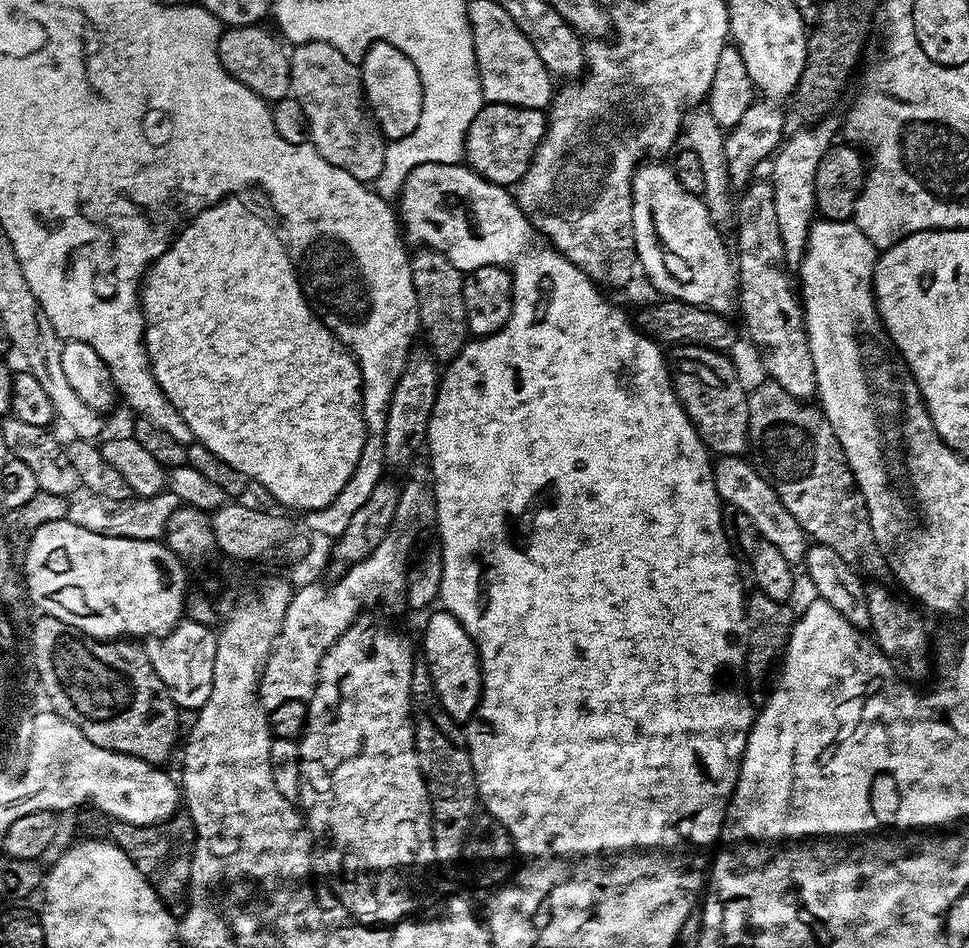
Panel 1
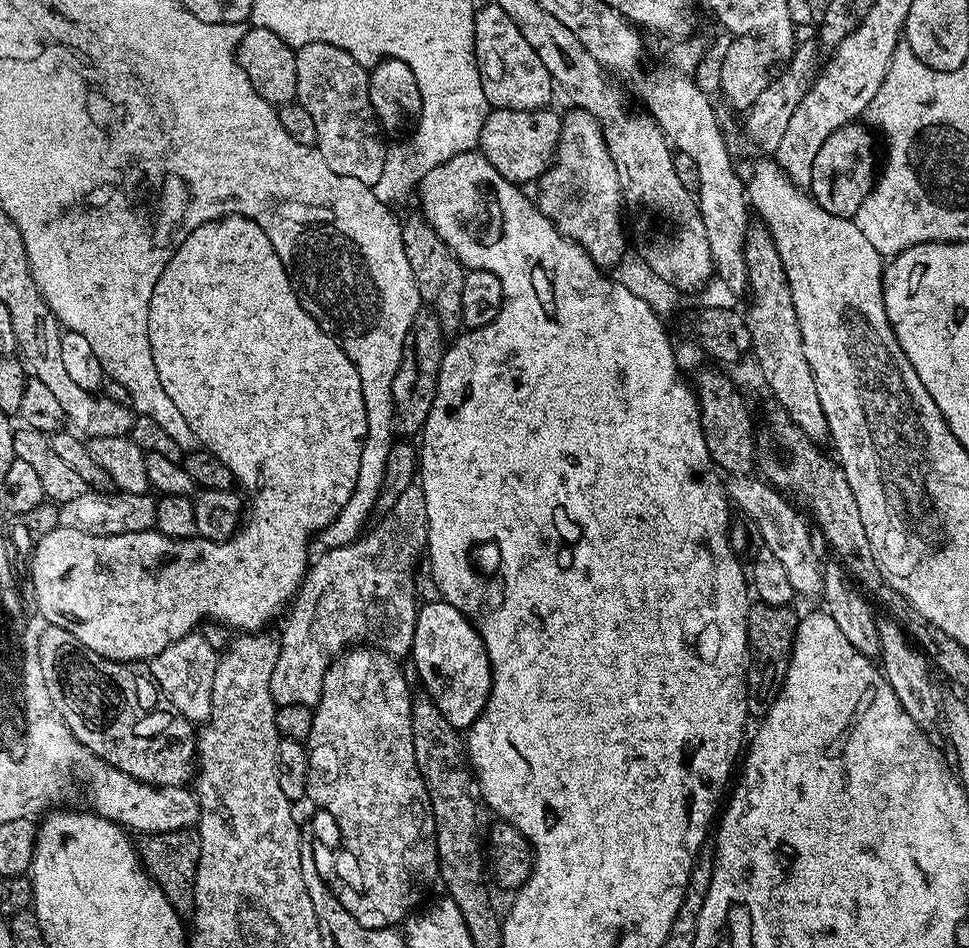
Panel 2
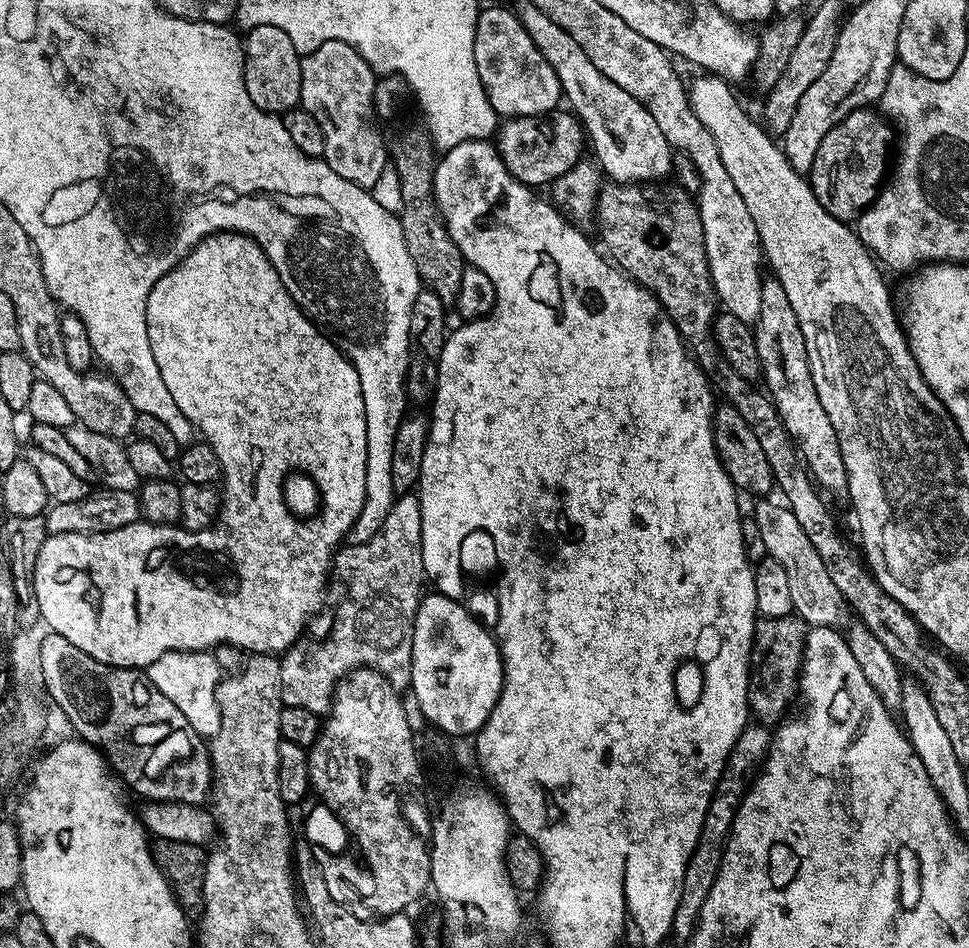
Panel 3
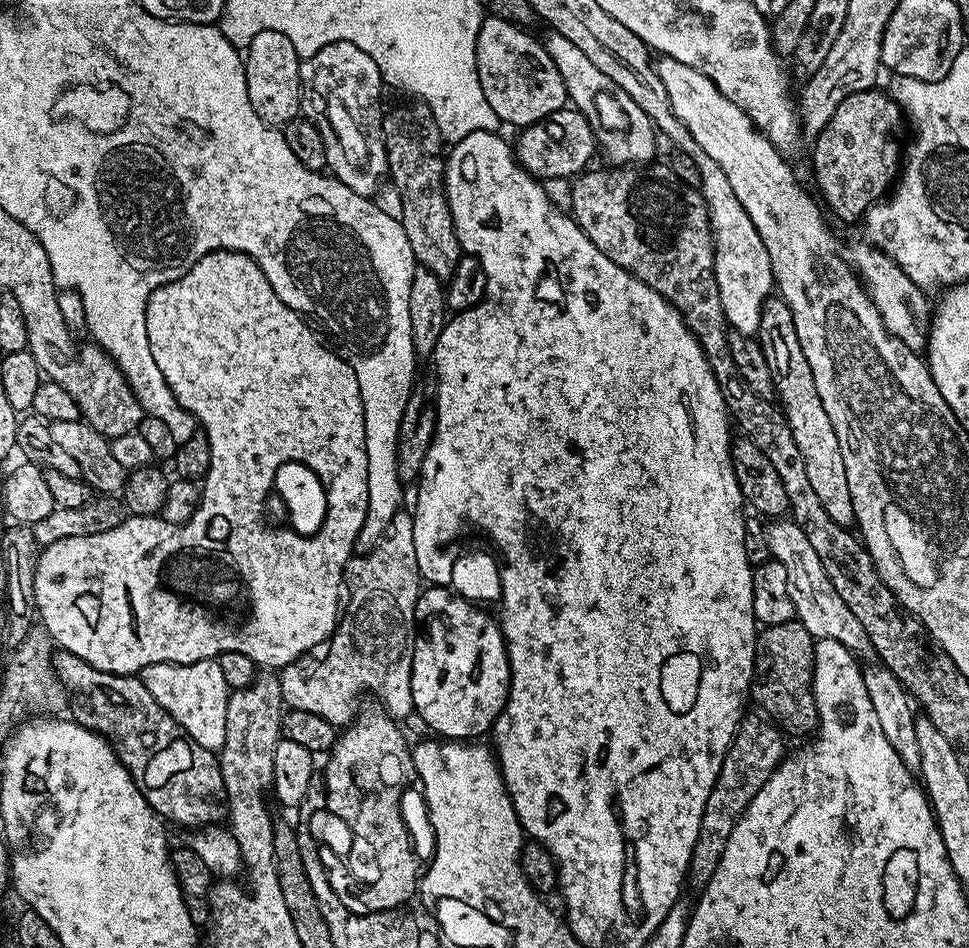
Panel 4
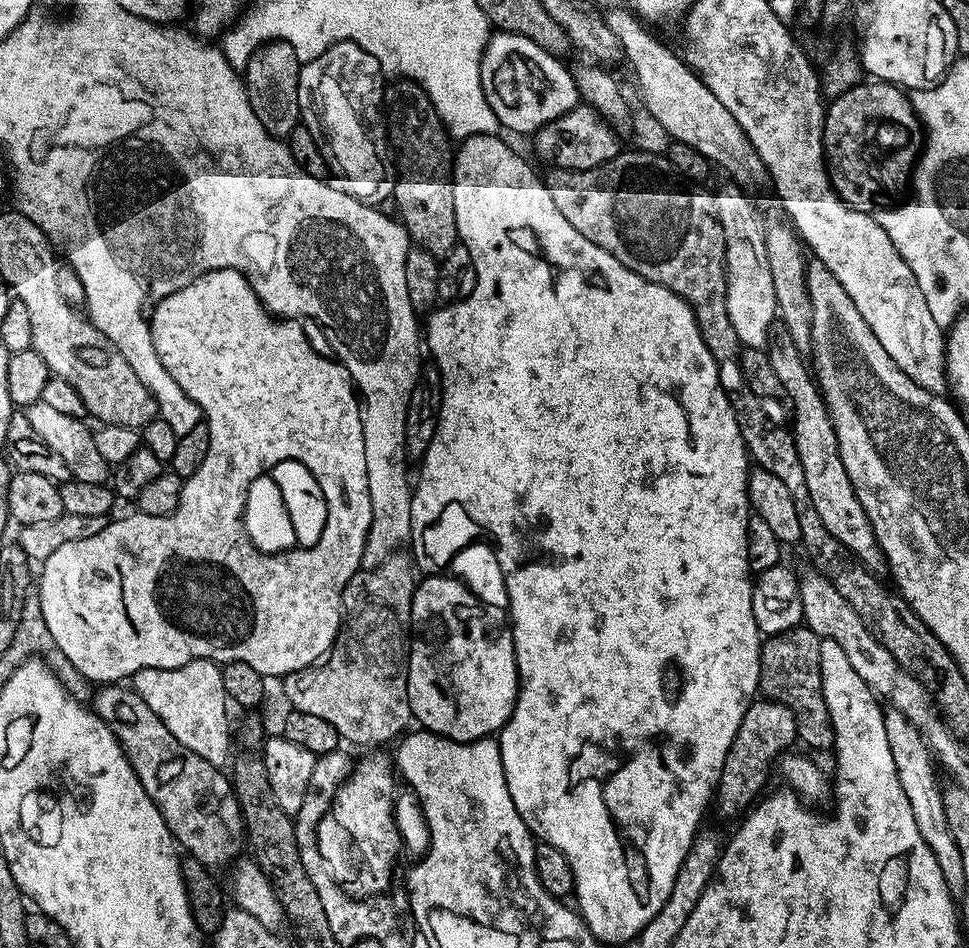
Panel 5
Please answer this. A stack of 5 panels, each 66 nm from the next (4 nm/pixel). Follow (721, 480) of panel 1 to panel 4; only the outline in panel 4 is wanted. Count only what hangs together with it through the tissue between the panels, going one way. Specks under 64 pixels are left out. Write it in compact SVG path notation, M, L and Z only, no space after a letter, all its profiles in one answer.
M788 518L769 521L766 530L767 545L772 551L771 559L786 566L786 583L790 585L790 602L794 602L795 619L800 620L816 640L842 642L842 646L846 646L860 658L869 655L872 643L866 630L862 630L862 622L854 618L854 613L850 611L850 606L846 606L840 590L826 574L826 566L822 566L814 546L810 546L806 532Z

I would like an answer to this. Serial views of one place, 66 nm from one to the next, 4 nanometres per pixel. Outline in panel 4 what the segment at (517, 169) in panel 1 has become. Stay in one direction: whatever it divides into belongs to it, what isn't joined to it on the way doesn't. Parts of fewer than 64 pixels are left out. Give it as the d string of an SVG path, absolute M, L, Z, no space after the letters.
M561 106L551 118L539 124L521 127L519 132L520 137L514 140L516 161L532 176L544 182L560 180L563 176L575 177L591 165L588 163L592 155L598 152L590 122L586 122L583 114L571 106Z

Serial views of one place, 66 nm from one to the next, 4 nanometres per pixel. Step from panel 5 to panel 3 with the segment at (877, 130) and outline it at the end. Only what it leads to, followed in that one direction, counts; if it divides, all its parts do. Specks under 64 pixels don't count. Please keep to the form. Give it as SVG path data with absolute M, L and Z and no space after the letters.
M865 106L846 114L846 118L842 118L826 138L822 138L818 154L814 154L814 166L806 174L806 179L820 205L834 214L834 218L855 222L876 201L886 180L884 167L890 164L888 139L891 136L893 139L889 121L875 107Z

